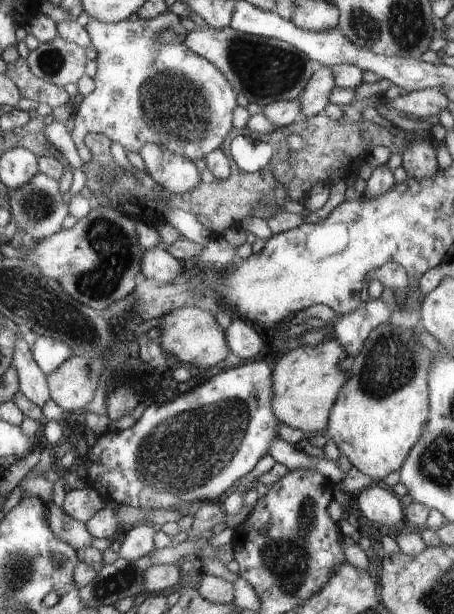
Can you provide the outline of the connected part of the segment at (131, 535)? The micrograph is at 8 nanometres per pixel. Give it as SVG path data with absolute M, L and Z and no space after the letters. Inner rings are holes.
M147 522L129 530L117 552L119 558L133 562L151 554L154 549L153 536L155 536L156 531L157 527L153 524L148 525Z

